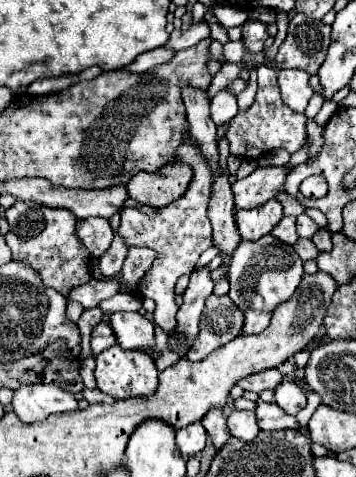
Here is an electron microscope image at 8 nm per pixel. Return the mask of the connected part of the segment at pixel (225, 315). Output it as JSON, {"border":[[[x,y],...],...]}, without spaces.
{"border":[[[211,295],[203,309],[201,333],[195,345],[189,349],[187,359],[203,361],[219,345],[225,345],[231,339],[235,339],[241,333],[241,327],[243,327],[243,313],[231,303],[231,299],[227,295],[223,297]]]}

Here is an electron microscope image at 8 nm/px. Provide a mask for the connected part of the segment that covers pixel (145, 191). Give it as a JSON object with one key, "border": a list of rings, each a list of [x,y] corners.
{"border":[[[167,163],[155,173],[139,171],[127,183],[127,193],[141,205],[165,207],[179,199],[191,181],[191,167],[183,163]]]}

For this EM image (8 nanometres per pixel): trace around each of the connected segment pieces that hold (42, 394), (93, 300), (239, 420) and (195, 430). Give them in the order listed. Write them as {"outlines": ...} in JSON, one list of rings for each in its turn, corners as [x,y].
{"outlines":[[[[23,385],[15,391],[13,397],[13,411],[25,423],[43,421],[53,413],[75,411],[77,401],[71,393],[55,387],[55,385]]],[[[93,279],[85,285],[73,287],[67,299],[81,303],[85,309],[91,309],[91,307],[97,307],[99,301],[111,299],[115,293],[119,293],[119,289],[121,289],[119,279]]],[[[233,411],[227,417],[227,425],[233,437],[243,439],[243,441],[251,441],[255,439],[255,435],[259,433],[257,421],[255,421],[255,413],[253,411]]],[[[191,423],[177,431],[177,447],[187,457],[195,457],[197,453],[201,453],[205,447],[205,439],[207,439],[207,431],[201,427],[201,423],[195,425]]]]}

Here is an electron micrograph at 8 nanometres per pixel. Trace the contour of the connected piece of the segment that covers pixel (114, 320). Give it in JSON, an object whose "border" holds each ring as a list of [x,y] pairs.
{"border":[[[113,313],[109,315],[109,325],[123,349],[143,349],[155,347],[153,325],[141,313]]]}

